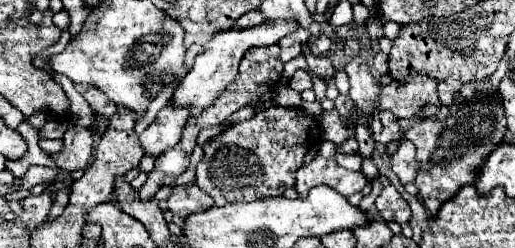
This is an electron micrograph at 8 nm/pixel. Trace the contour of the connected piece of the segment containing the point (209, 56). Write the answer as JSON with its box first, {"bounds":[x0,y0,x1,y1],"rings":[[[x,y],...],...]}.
{"bounds":[170,20,296,118],"rings":[[[276,20],[276,24],[264,24],[262,22],[260,26],[252,26],[252,28],[246,28],[246,30],[230,28],[228,32],[220,32],[220,36],[216,36],[216,40],[210,40],[204,46],[204,52],[196,56],[192,70],[186,74],[186,78],[182,80],[182,84],[176,88],[174,96],[170,98],[170,104],[174,104],[174,106],[186,106],[190,110],[188,118],[198,118],[206,108],[210,108],[214,104],[214,100],[218,96],[222,96],[222,92],[226,90],[226,86],[236,80],[238,64],[240,64],[244,52],[250,46],[278,44],[280,38],[284,38],[286,34],[290,34],[294,30],[296,30],[296,24],[288,24],[286,20]]]}

